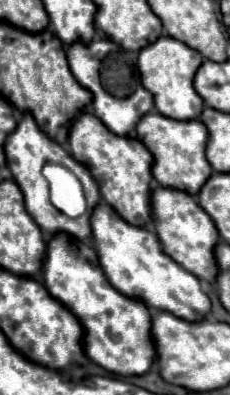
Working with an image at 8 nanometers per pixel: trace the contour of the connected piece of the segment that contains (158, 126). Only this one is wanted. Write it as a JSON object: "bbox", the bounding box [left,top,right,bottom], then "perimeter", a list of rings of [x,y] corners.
{"bbox":[137,113,213,197],"perimeter":[[[147,113],[139,121],[137,139],[151,151],[155,157],[153,163],[153,177],[169,189],[185,191],[191,197],[197,197],[201,191],[201,185],[211,177],[213,169],[209,169],[209,161],[205,161],[205,125],[201,121],[175,121],[169,117],[163,117],[159,113]]]}

